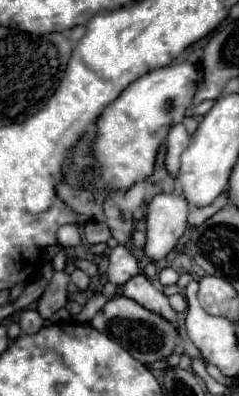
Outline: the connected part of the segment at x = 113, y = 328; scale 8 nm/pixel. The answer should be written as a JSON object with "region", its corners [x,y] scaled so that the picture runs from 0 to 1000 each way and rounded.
{"region":[[[485,747],[444,763],[444,773],[377,808],[377,818],[435,838],[452,854],[469,854],[485,869],[502,869],[519,884],[536,884],[569,909],[603,919],[636,919],[661,909],[703,904],[728,894],[728,879],[745,869],[745,833],[728,828],[720,813],[678,803],[669,793],[611,783],[577,763],[527,753],[527,747]]]}

